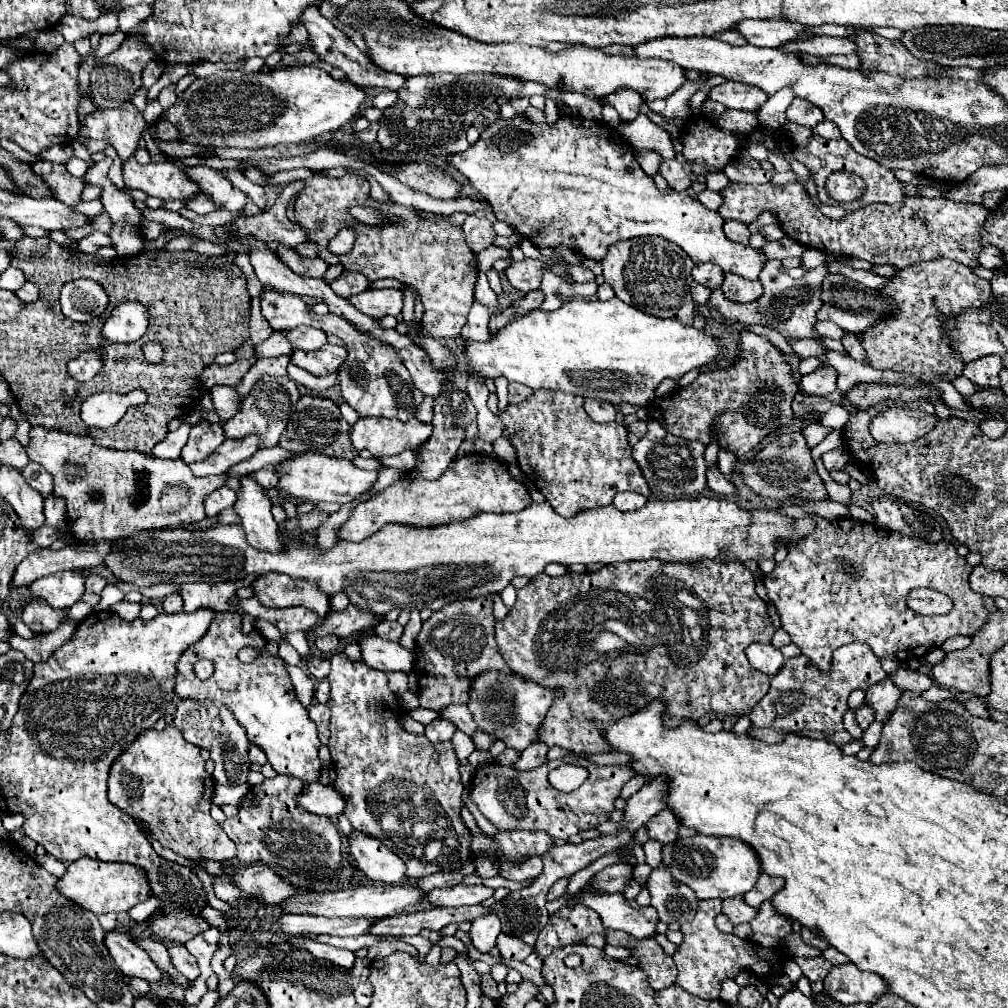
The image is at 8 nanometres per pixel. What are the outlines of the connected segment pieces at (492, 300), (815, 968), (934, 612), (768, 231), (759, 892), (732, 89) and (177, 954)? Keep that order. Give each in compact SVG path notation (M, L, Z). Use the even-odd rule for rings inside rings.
M479 272L479 280L477 280L477 286L475 286L475 298L489 308L491 314L499 314L503 310L503 306L499 306L499 300L495 296L495 292L489 288L487 284L487 278L483 272Z
M791 956L793 962L799 964L799 968L803 970L803 974L815 982L815 980L823 980L827 976L827 972L831 970L831 962L821 958L821 956L815 956L815 958L807 958L807 956Z
M919 588L919 590L911 590L907 594L907 604L911 604L913 612L925 614L925 616L941 616L947 614L953 604L945 594L927 590L927 588Z
M775 222L775 224L769 224L769 226L763 226L763 228L761 228L761 234L765 236L767 242L783 238L783 230L781 230L781 226L779 226L777 222Z
M765 872L759 876L757 884L753 886L753 890L749 890L743 898L749 906L759 908L761 902L769 900L771 896L775 896L775 892L779 892L779 888L783 888L783 878L775 878L775 876L765 876Z
M725 82L721 86L715 86L709 92L709 98L721 102L725 108L753 112L753 110L759 110L769 96L761 88L755 88L755 86L749 86L749 84Z
M169 944L169 956L171 956L171 962L173 966L189 980L197 980L199 978L199 966L197 966L197 960L195 956L189 954L189 950L181 944Z

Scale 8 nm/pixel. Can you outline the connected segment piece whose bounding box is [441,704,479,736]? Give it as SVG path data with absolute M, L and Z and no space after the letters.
M451 704L449 708L445 708L441 712L441 716L451 720L467 736L473 736L479 730L479 728L475 728L475 720L473 720L473 716L471 716L471 712L469 712L469 708L465 704Z

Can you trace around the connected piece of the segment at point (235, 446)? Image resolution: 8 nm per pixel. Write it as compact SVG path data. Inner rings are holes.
M247 436L243 440L225 440L207 460L189 464L195 476L211 476L211 474L225 474L231 466L251 458L259 448L259 440L255 436Z

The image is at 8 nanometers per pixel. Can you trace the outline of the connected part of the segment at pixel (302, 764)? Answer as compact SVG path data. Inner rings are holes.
M217 612L209 632L193 644L181 658L179 658L179 672L175 680L175 694L179 698L195 698L195 700L219 700L223 702L237 718L237 722L247 730L247 736L253 744L263 748L267 754L269 764L277 774L295 776L301 782L317 782L321 772L319 748L321 742L317 738L317 728L313 720L307 716L307 708L297 700L295 688L291 678L285 670L281 658L269 656L263 652L265 638L253 630L243 634L241 618L231 612ZM243 646L251 646L259 650L259 658L251 664L243 664L237 658L237 652ZM207 658L215 664L215 674L207 680L199 680L193 672L197 660Z

